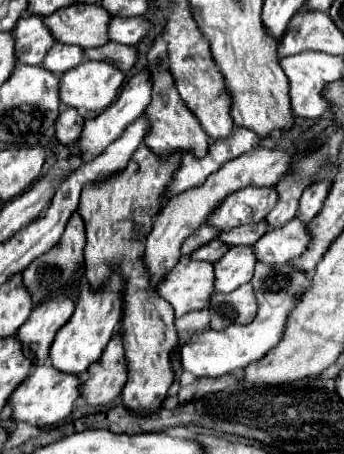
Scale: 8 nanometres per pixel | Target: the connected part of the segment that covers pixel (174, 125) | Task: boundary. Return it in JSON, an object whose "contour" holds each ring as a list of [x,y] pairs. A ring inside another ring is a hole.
{"contour":[[[156,65],[156,69],[152,69],[152,73],[154,73],[152,103],[146,109],[148,119],[150,119],[150,133],[146,137],[148,149],[160,157],[168,157],[168,155],[176,155],[176,153],[180,153],[180,155],[192,153],[198,159],[204,157],[208,153],[208,147],[210,147],[210,137],[204,133],[200,121],[196,121],[196,115],[192,115],[190,109],[180,99],[170,71]]]}

